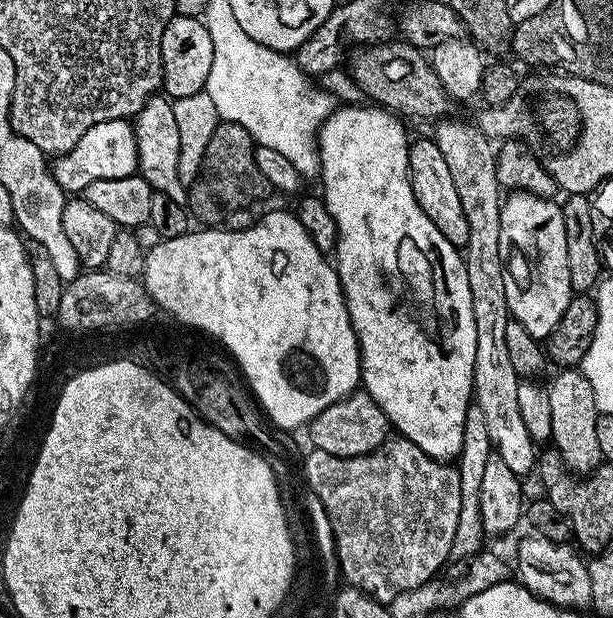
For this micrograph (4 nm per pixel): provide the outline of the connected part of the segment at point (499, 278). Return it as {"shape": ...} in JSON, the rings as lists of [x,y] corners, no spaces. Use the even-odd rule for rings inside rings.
{"shape":[[[439,121],[434,124],[435,132],[433,138],[437,149],[441,149],[441,154],[444,155],[445,161],[449,164],[449,170],[453,176],[453,181],[457,185],[457,194],[461,197],[461,205],[465,209],[465,221],[469,221],[469,241],[465,248],[465,262],[467,265],[467,276],[469,277],[469,297],[473,297],[473,325],[477,325],[477,361],[475,362],[475,390],[473,399],[479,405],[481,411],[485,413],[485,422],[488,425],[489,437],[493,444],[494,450],[497,452],[497,457],[505,461],[505,465],[509,465],[509,469],[513,469],[513,473],[520,477],[526,477],[527,474],[534,472],[537,467],[537,444],[529,437],[529,429],[525,429],[525,420],[521,417],[521,405],[517,405],[517,385],[521,382],[521,376],[513,369],[513,361],[509,361],[509,352],[505,345],[505,325],[509,318],[509,304],[505,297],[505,255],[501,248],[504,246],[503,230],[501,229],[501,209],[503,208],[504,200],[501,198],[501,188],[497,181],[497,165],[495,164],[495,156],[497,147],[492,140],[488,139],[487,134],[479,128],[474,122],[471,123],[443,123],[447,121]]]}

